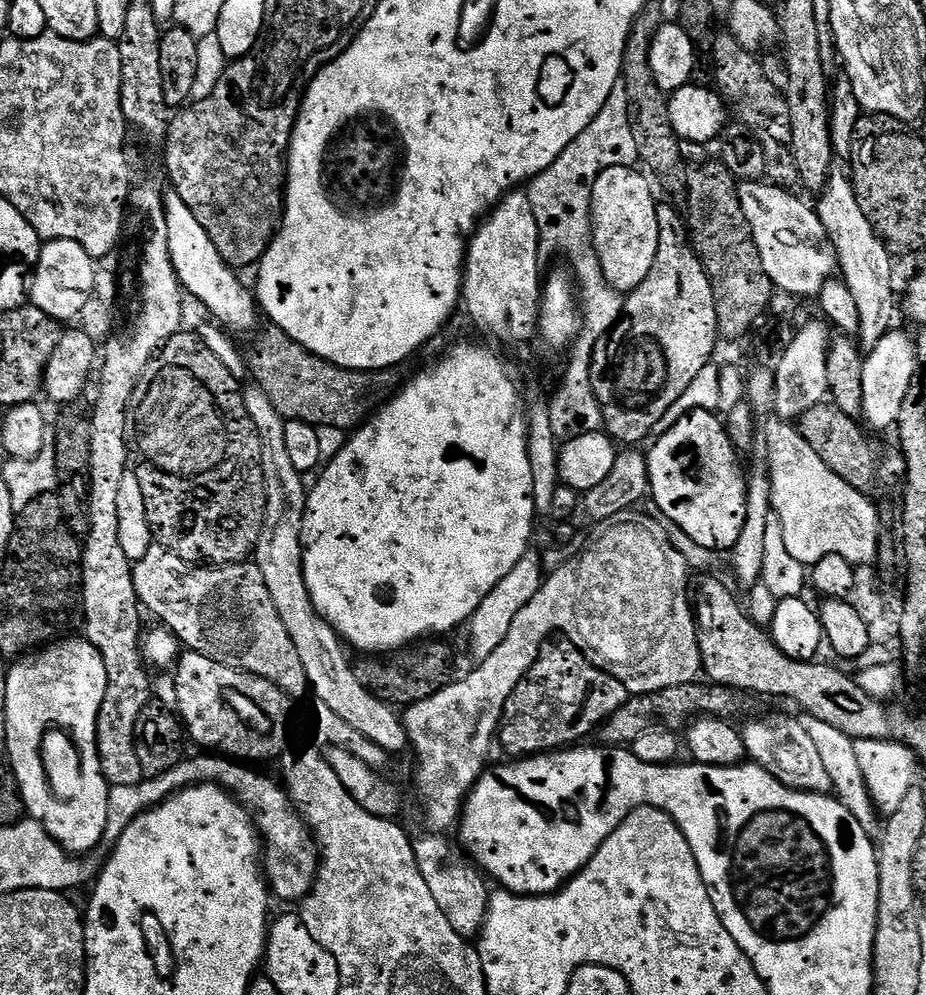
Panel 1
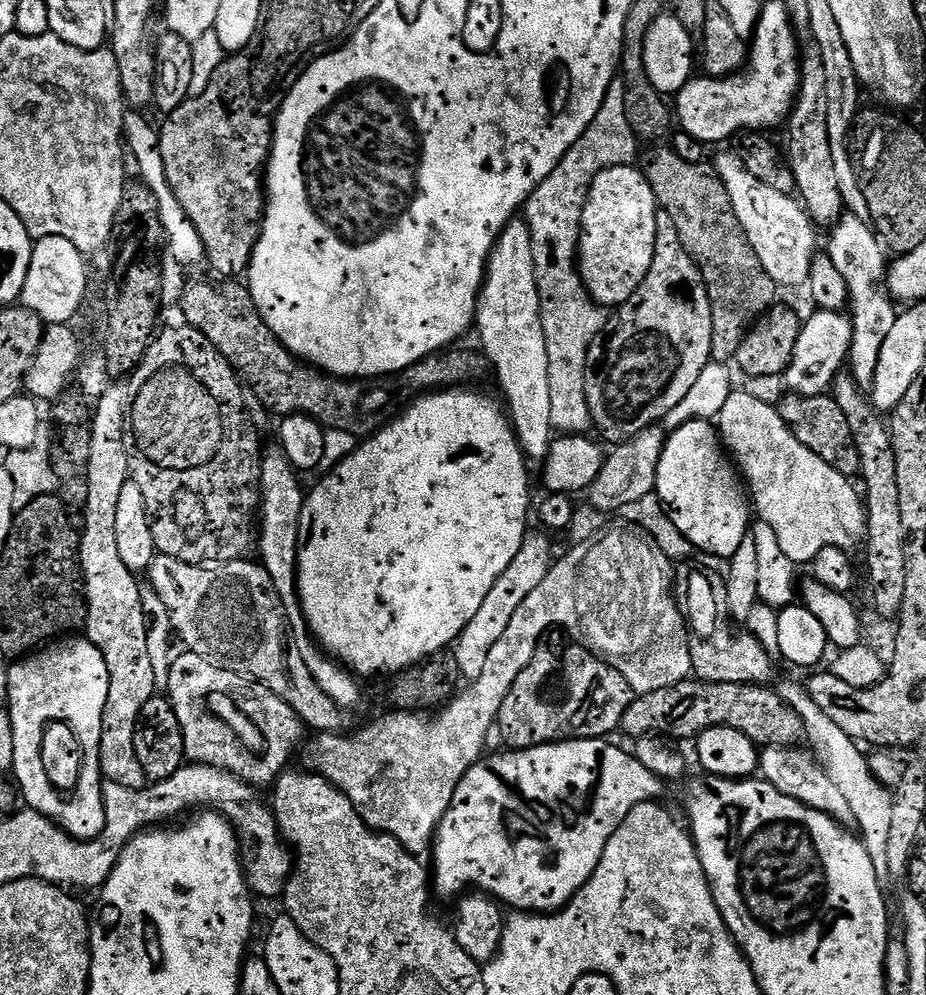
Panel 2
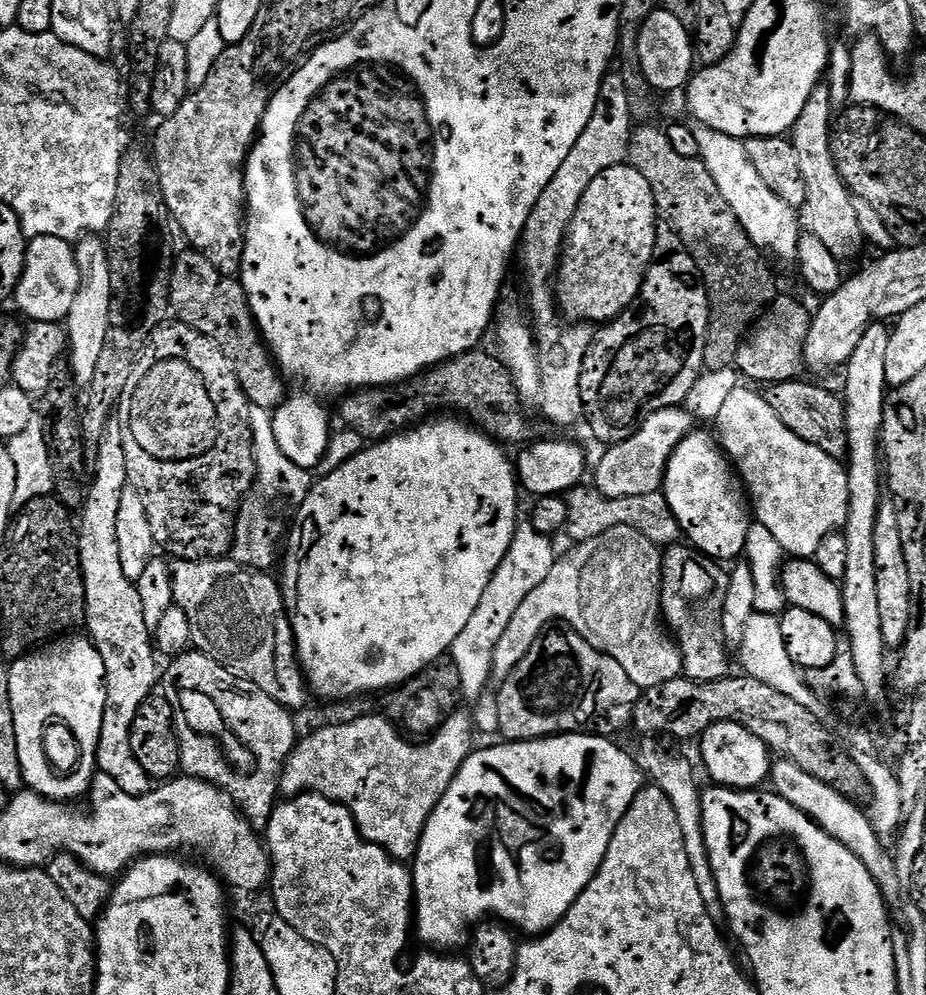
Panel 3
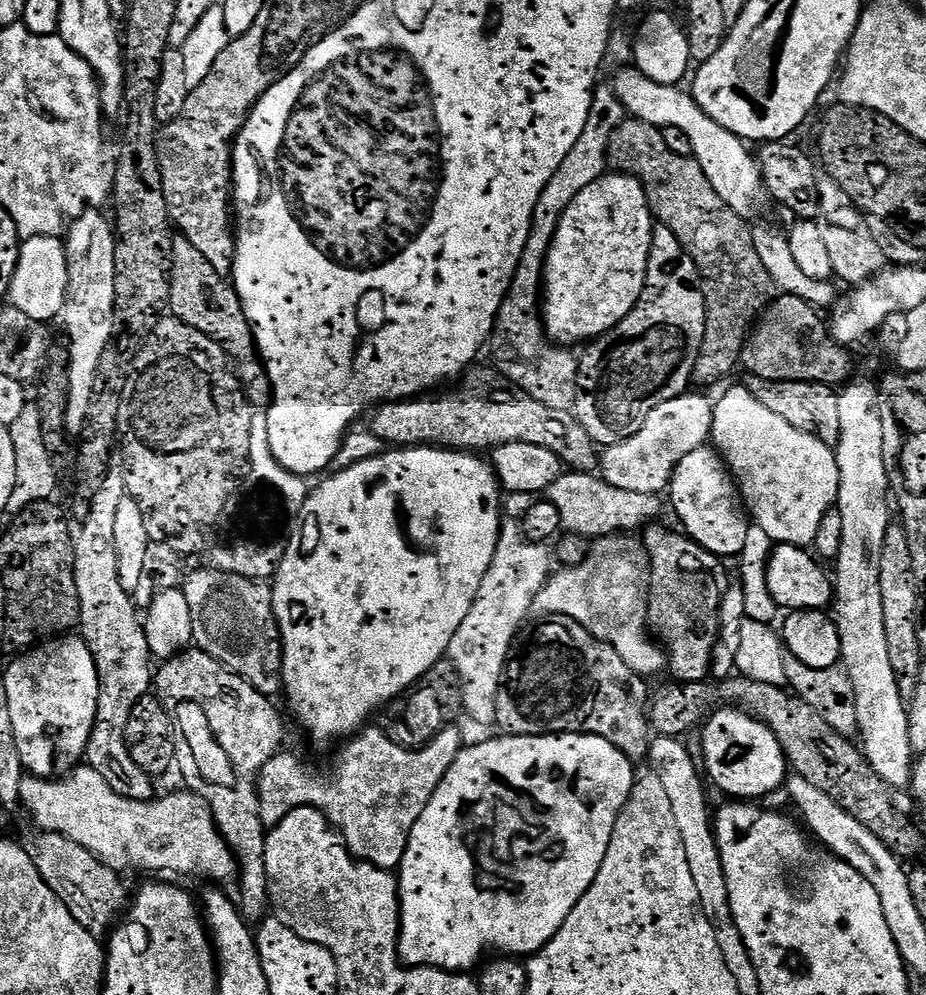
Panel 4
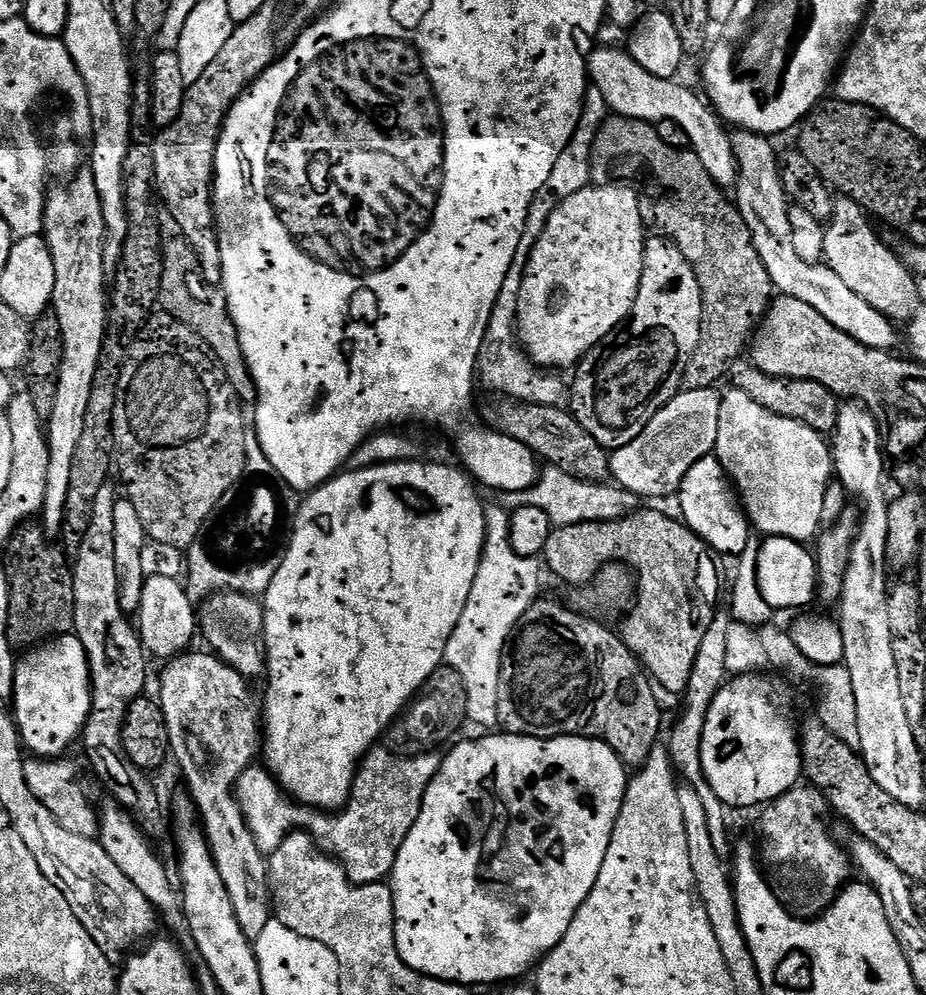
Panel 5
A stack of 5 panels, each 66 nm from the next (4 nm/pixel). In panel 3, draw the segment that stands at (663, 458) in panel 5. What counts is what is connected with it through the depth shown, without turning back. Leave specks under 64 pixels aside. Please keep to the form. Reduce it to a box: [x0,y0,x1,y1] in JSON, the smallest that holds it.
[595,407,694,498]

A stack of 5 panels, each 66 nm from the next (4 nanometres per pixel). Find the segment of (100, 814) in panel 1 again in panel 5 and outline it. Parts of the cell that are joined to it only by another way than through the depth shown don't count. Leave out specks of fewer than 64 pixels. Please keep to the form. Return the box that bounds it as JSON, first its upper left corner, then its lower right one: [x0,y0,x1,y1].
[10,634,92,758]

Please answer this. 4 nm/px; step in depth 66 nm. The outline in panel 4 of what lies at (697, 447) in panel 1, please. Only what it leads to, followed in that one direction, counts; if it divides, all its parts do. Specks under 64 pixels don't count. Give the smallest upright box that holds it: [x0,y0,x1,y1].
[671,446,750,557]

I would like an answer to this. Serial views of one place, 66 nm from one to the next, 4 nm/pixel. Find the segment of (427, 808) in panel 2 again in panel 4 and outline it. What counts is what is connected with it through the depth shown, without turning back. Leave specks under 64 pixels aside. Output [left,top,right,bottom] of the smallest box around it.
[260,534,666,869]

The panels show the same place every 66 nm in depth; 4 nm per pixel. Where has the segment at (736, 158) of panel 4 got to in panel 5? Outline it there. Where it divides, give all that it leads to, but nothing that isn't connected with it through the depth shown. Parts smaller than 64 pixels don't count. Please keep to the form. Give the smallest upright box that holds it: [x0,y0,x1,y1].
[587,48,737,190]

